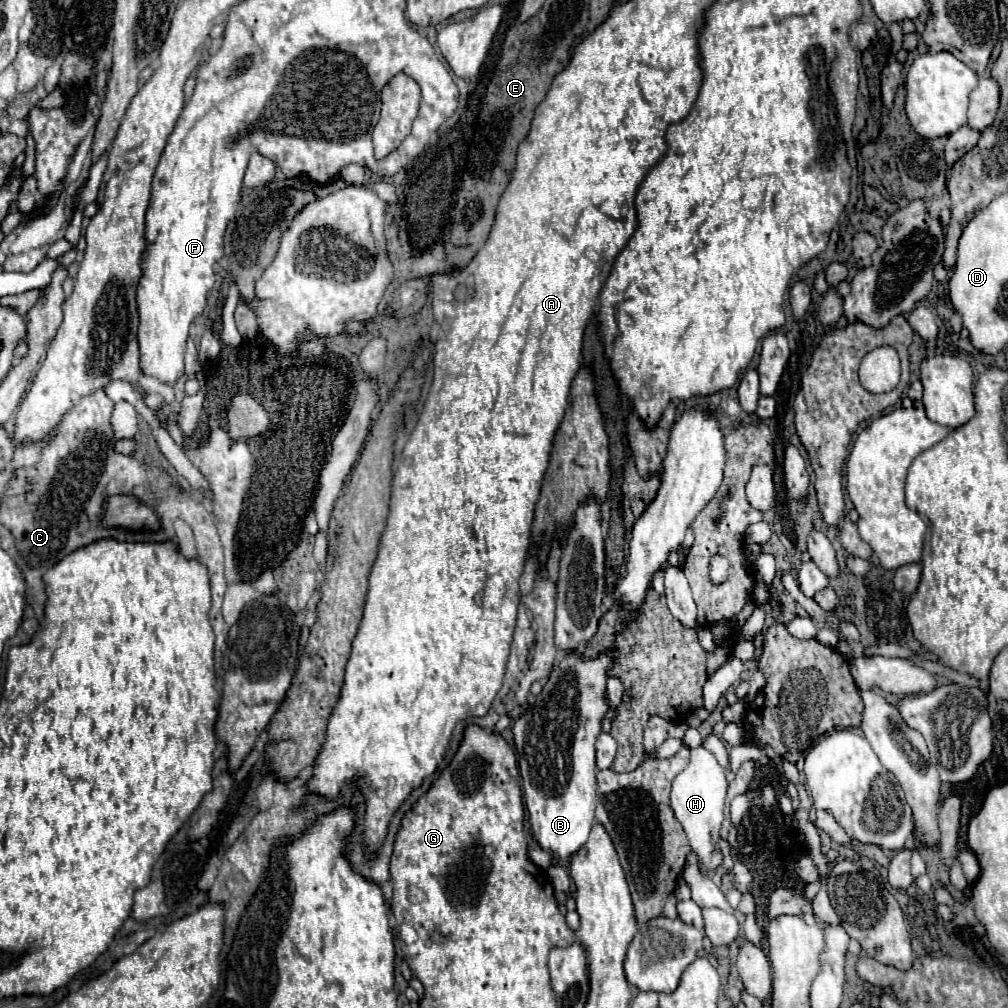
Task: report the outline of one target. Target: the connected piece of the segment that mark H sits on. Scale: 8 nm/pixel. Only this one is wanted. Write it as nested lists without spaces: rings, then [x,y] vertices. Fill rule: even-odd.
[[[703,747],[689,749],[691,761],[689,765],[675,777],[673,789],[671,789],[671,807],[675,811],[675,817],[683,825],[691,851],[697,855],[701,875],[711,877],[717,867],[723,863],[723,853],[717,849],[719,831],[723,823],[723,807],[725,807],[725,793],[727,793],[727,779],[725,769],[717,763],[713,753],[709,753]]]

